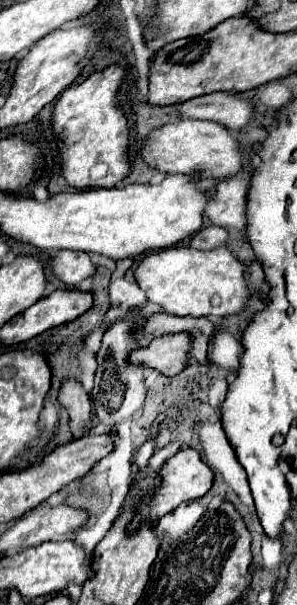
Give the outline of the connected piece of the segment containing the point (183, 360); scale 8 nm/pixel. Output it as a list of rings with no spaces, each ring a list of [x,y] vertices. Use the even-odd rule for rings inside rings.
[[[174,333],[162,335],[150,341],[142,351],[134,351],[130,363],[146,363],[146,367],[158,369],[164,375],[178,375],[190,363],[192,335]]]

